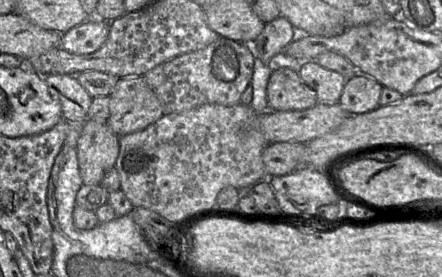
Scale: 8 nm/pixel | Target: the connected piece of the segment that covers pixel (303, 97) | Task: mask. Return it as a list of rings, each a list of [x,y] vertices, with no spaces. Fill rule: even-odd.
[[[274,64],[267,84],[268,108],[272,111],[309,109],[317,104],[315,92],[306,85],[297,72],[297,64]]]

